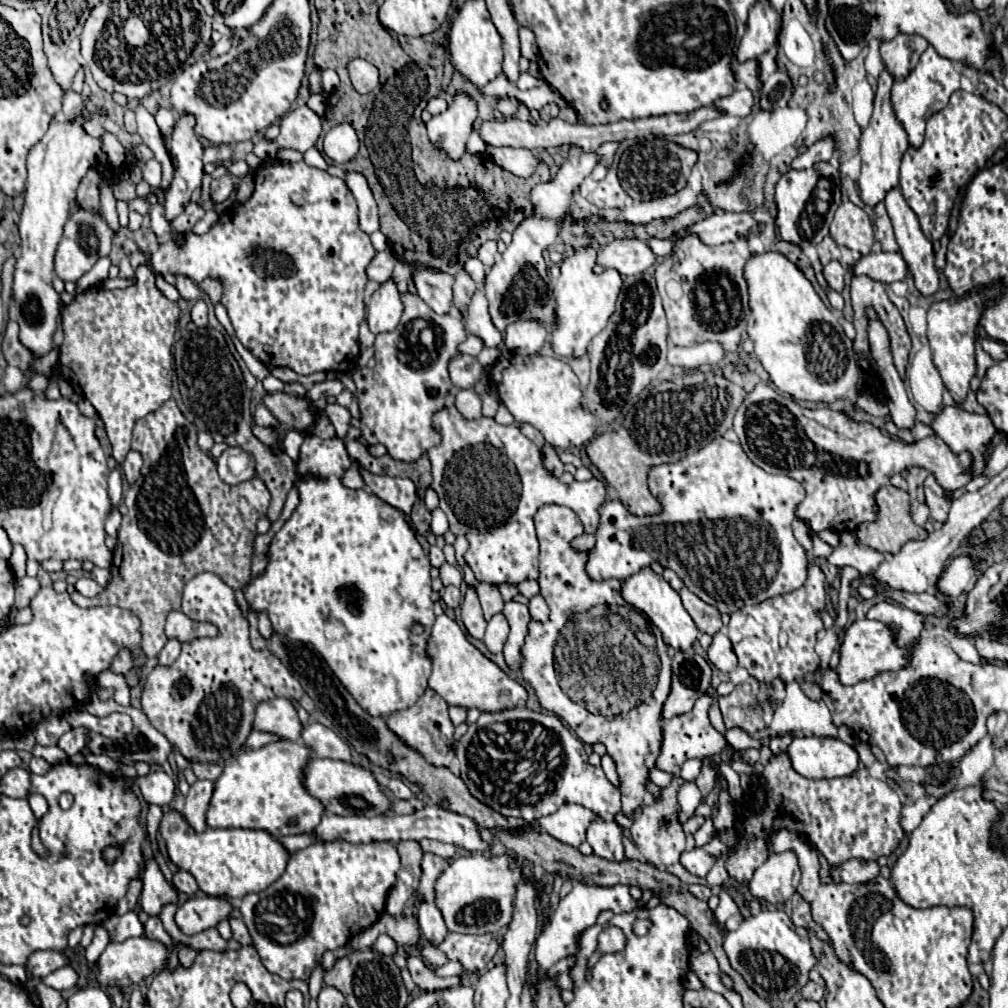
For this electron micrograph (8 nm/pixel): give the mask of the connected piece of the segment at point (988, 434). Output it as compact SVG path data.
M944 406L940 412L934 414L930 426L954 454L972 454L972 466L968 470L972 476L984 472L988 462L986 448L996 434L996 428L988 416L970 414L956 406Z

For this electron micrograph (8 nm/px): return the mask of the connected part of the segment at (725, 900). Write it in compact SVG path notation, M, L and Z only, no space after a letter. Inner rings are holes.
M722 890L718 897L719 905L714 911L714 914L720 923L725 923L725 921L732 915L740 914L737 904L725 890Z

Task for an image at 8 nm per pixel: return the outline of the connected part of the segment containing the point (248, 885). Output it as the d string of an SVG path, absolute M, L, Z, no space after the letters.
M166 812L162 822L160 822L160 830L162 830L162 836L164 836L164 842L166 842L166 850L168 850L168 856L170 860L190 872L196 882L198 882L198 888L202 892L206 892L208 896L228 896L232 900L240 900L244 898L246 894L252 894L252 892L260 892L260 890L266 890L272 882L276 882L276 878L280 878L286 870L286 864L288 864L288 858L290 858L290 852L272 836L268 834L266 830L244 830L244 828L208 828L204 832L194 832L184 816L180 812Z

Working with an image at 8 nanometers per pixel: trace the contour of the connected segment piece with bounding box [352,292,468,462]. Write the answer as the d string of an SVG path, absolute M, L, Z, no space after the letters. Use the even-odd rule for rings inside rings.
M406 292L402 296L404 302L404 314L396 330L384 332L376 336L374 342L374 368L358 368L352 372L352 378L356 382L356 398L360 408L360 430L368 444L384 444L388 454L394 460L400 462L416 462L420 456L424 456L432 446L440 444L440 434L434 428L432 416L440 412L444 406L452 406L456 398L456 386L452 384L448 376L448 362L460 354L458 344L466 340L468 332L464 330L464 322L458 316L452 314L436 314L430 306L422 302L418 294ZM400 356L412 356L414 362L404 362Z

